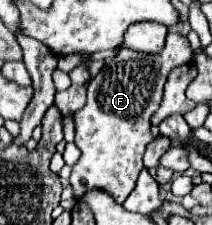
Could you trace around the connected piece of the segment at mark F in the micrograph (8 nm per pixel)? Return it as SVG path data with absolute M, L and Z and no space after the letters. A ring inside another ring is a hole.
M168 33L166 45L160 53L138 53L120 47L112 59L106 59L100 73L88 83L86 105L74 113L74 143L82 151L80 159L72 165L70 175L74 199L82 197L84 191L102 189L110 193L116 203L124 203L136 187L142 169L142 155L148 143L156 139L150 133L150 117L160 105L168 73L190 61L192 47L188 39L178 33Z

